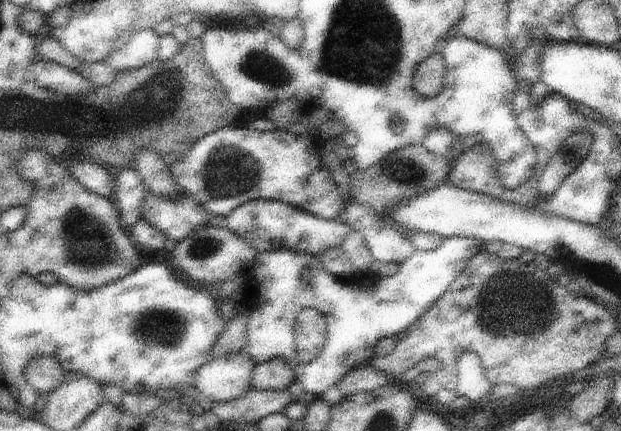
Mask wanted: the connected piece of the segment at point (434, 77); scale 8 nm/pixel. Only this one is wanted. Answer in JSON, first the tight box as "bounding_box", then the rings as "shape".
{"bounding_box":[413,53,445,98],"shape":[[[432,53],[420,63],[413,76],[413,87],[423,97],[434,98],[442,92],[445,79],[445,62],[441,53]]]}

